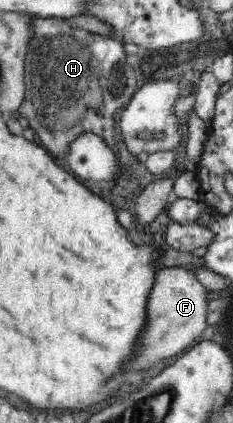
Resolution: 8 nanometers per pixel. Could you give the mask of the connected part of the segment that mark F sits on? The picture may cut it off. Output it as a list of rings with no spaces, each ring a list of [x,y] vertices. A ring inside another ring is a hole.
[[[173,266],[159,270],[150,293],[148,303],[148,324],[144,331],[143,341],[136,351],[135,359],[129,363],[129,369],[149,369],[153,363],[172,355],[181,355],[189,345],[203,335],[209,323],[207,321],[208,301],[207,289],[197,276],[193,268],[187,266]]]

